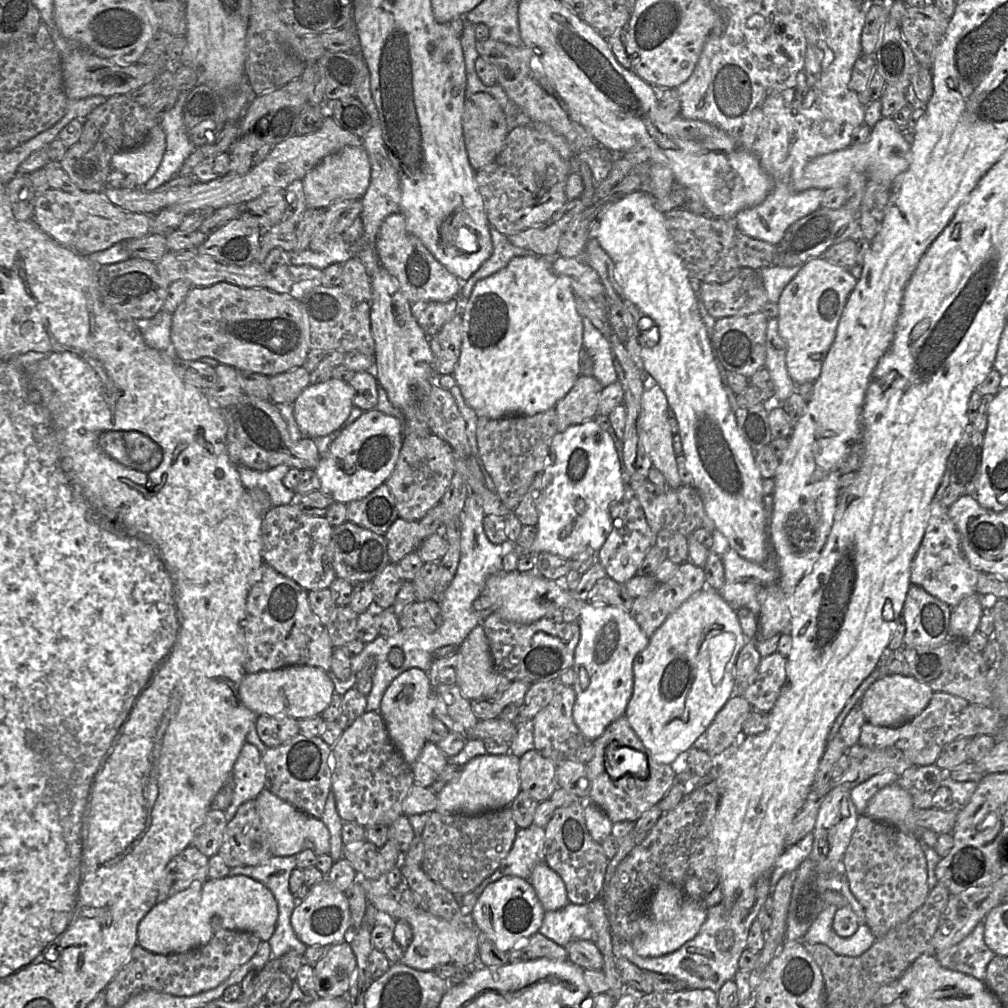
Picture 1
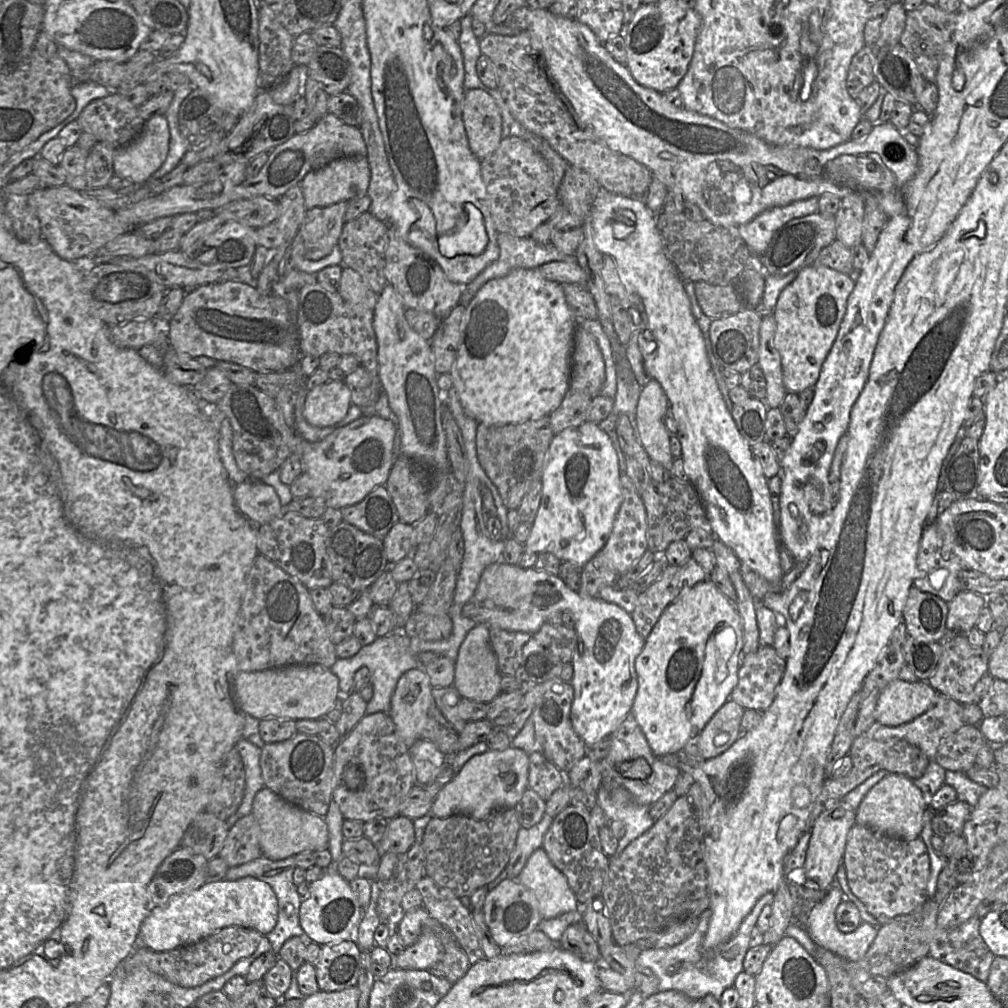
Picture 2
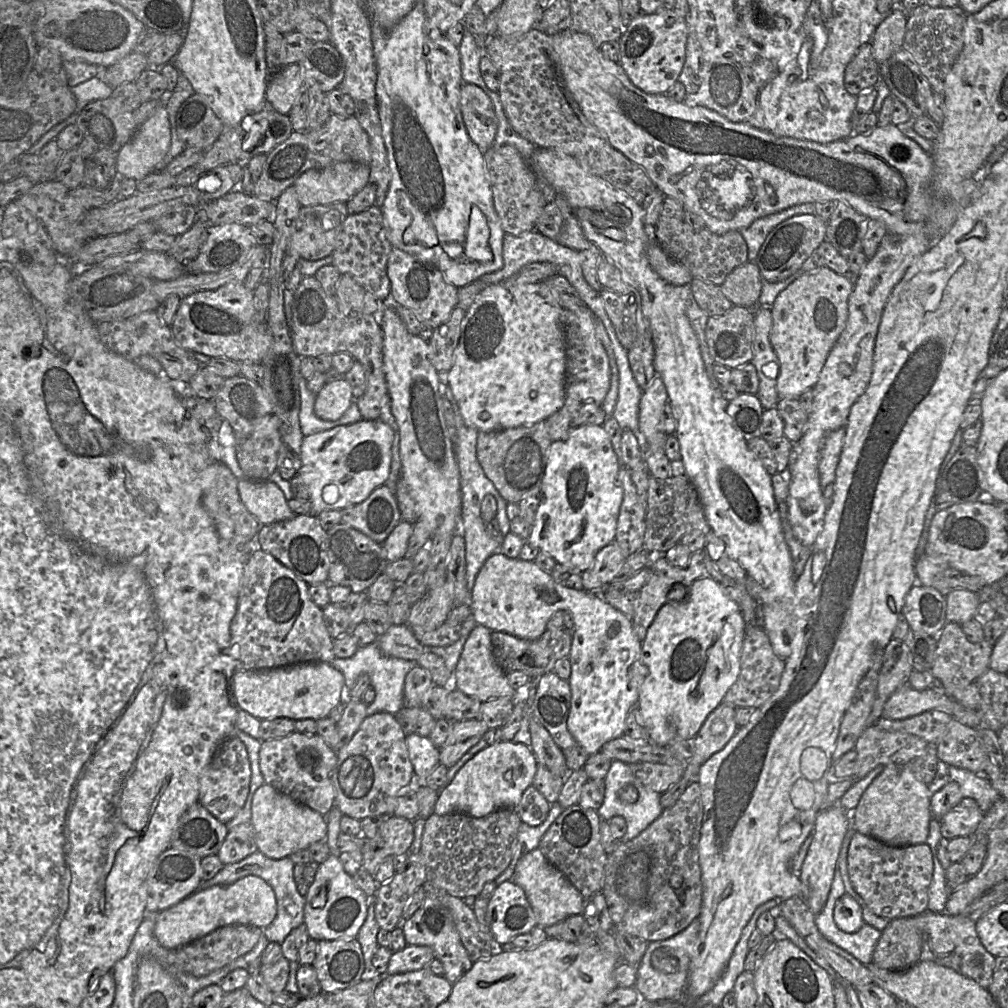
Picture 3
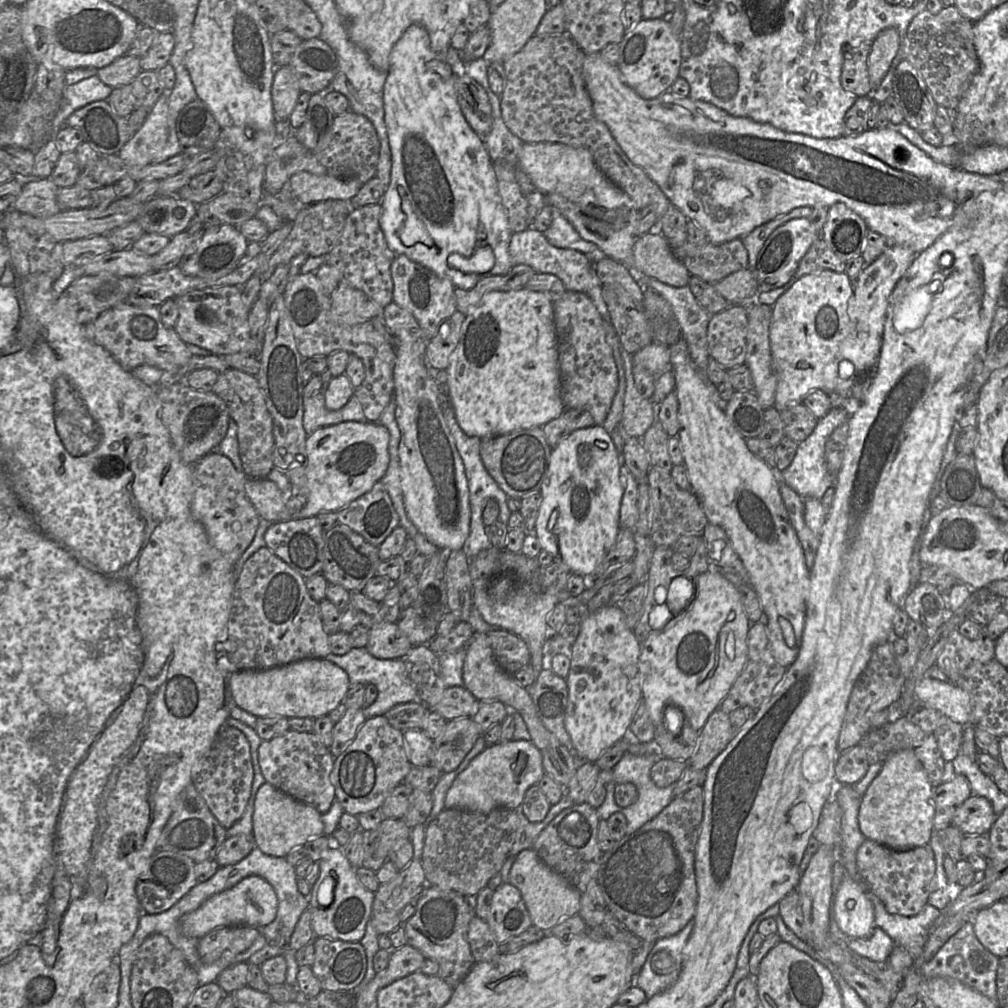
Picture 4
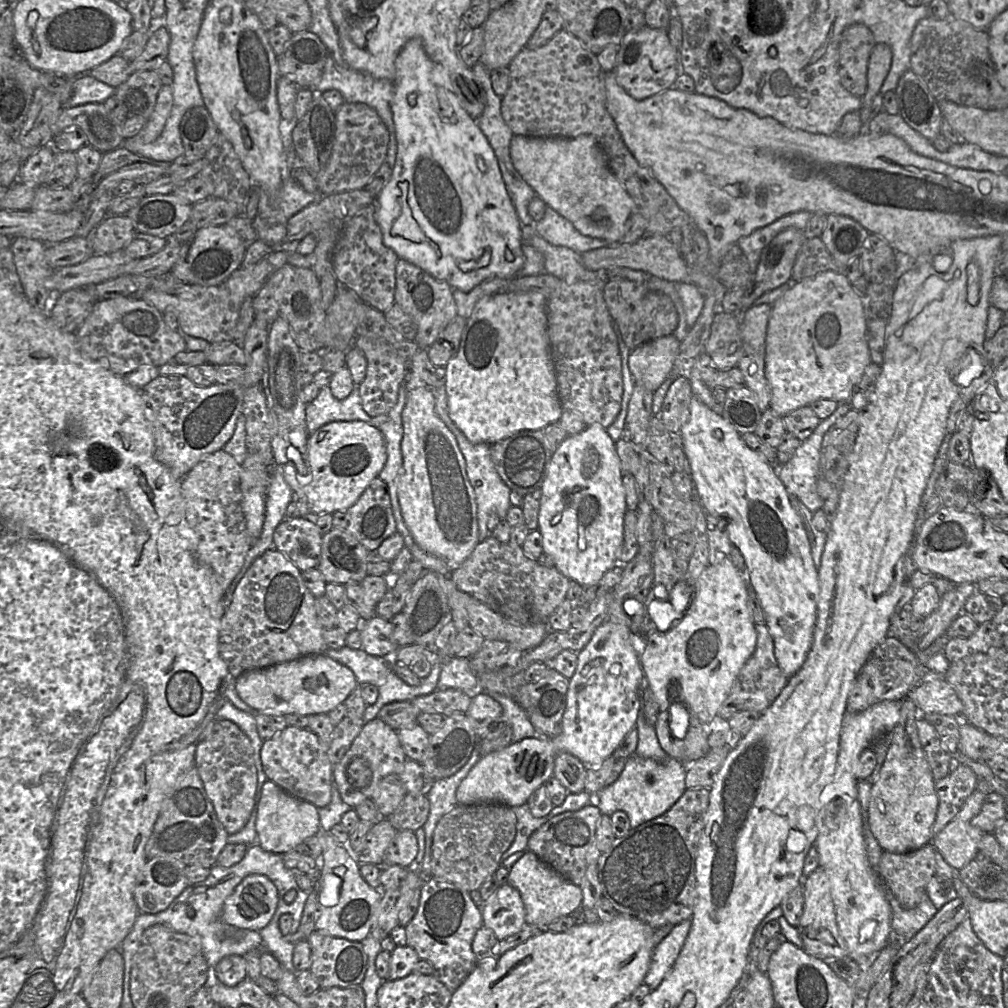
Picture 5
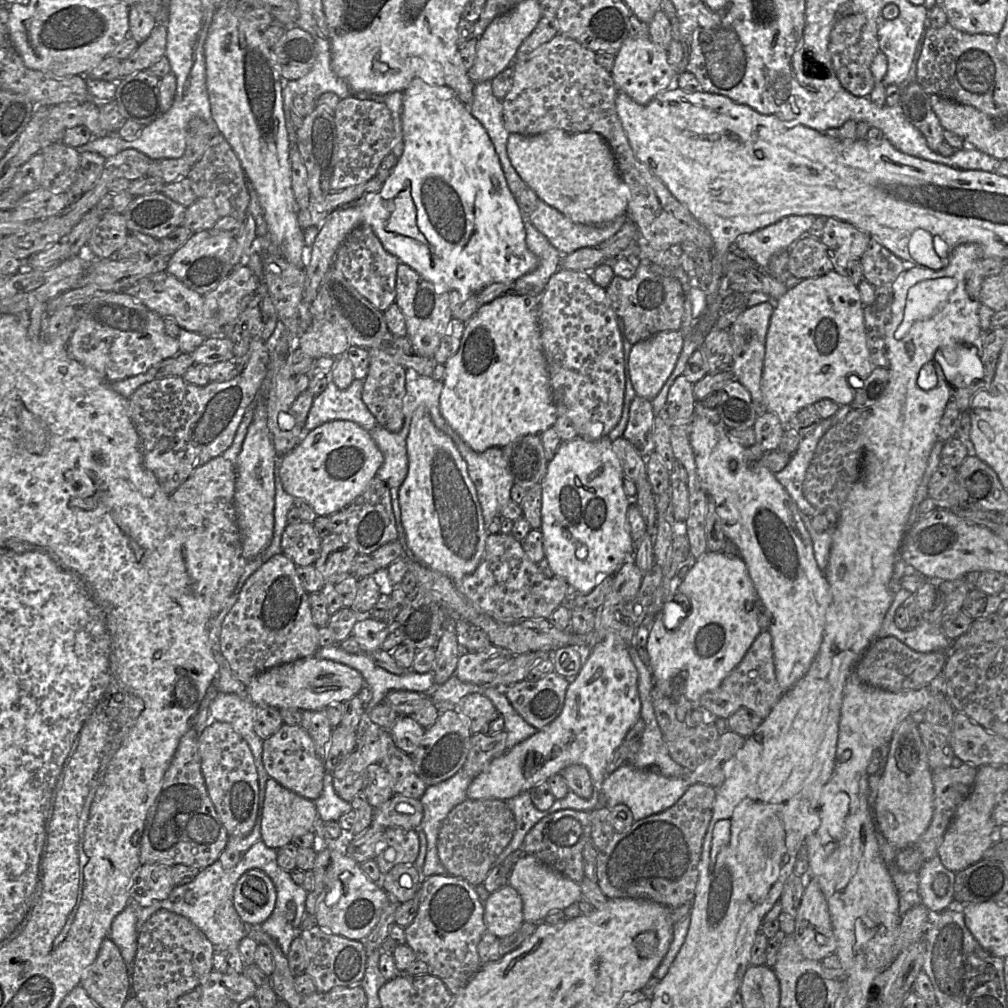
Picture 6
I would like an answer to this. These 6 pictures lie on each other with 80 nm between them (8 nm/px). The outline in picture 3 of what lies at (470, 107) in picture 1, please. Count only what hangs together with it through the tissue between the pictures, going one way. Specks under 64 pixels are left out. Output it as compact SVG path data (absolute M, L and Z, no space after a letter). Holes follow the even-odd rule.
M462 82L459 104L470 139L482 151L487 150L494 143L498 128L492 100L479 86Z

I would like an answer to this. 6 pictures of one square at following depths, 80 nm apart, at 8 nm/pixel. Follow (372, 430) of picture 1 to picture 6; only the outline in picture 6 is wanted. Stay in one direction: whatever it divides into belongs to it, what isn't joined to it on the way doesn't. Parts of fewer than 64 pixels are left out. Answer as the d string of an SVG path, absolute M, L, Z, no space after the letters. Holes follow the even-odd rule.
M333 420L312 431L306 431L298 445L279 458L279 477L286 493L294 498L305 500L317 516L331 516L351 504L376 477L383 464L384 456L371 435L355 422Z

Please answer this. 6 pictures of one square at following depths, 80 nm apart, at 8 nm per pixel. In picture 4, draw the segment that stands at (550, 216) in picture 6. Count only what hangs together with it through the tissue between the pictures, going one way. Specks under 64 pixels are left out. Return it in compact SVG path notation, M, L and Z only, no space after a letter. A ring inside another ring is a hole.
M552 207L550 227L542 233L551 245L558 248L574 249L588 257L598 257L600 252L594 243L586 241L580 236L578 231L556 207Z

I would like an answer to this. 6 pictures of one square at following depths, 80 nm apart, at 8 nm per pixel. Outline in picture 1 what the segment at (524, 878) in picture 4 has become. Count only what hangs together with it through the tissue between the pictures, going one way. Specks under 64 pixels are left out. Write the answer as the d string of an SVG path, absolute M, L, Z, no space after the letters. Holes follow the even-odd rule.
M543 861L528 879L545 911L560 910L570 903L562 878Z

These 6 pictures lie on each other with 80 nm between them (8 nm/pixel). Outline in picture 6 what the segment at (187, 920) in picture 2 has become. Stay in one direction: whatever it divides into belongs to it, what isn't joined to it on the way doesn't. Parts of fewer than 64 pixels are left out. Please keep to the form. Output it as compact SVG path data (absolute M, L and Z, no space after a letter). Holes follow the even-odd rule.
M251 869L238 880L233 904L245 924L261 925L272 914L277 899L276 888L263 871Z

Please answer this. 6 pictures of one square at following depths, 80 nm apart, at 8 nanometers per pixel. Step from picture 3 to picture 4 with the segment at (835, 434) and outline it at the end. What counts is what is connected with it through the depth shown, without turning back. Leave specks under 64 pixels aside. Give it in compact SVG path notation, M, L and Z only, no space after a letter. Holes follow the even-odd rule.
M832 407L827 415L817 421L814 431L802 442L798 443L796 454L790 465L780 471L780 481L792 488L802 499L814 498L822 500L826 490L833 486L833 479L827 471L824 451L831 433L849 419L848 412L842 407Z

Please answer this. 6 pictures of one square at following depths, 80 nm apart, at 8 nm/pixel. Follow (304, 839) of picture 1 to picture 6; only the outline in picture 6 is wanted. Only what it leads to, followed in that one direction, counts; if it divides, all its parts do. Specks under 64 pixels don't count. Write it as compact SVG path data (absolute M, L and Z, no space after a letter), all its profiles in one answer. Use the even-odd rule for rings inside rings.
M269 778L266 783L261 840L270 848L279 849L291 843L295 837L313 831L317 809L312 800L304 798Z

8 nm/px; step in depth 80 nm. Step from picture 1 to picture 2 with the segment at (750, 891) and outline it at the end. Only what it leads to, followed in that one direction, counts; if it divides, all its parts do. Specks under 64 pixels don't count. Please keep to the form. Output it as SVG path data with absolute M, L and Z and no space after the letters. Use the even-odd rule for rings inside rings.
M774 892L766 893L759 898L735 934L729 940L711 950L703 948L703 939L711 917L711 910L707 908L698 917L698 926L688 938L677 945L665 948L643 946L636 964L647 967L654 972L659 980L659 992L674 990L692 999L700 999L711 994L719 1001L722 993L727 988L734 986L735 978L740 972L744 971L743 960L749 949L751 931L756 926L763 907L766 905L772 906L773 899ZM671 966L675 966L675 973L669 974L668 969Z

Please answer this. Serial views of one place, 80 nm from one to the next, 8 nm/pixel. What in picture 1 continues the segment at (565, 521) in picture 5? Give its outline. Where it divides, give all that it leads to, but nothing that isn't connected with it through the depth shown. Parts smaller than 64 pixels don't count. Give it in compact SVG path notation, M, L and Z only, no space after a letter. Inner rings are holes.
M594 419L568 427L552 439L548 461L543 470L542 493L538 504L537 535L530 554L550 552L565 559L584 552L598 552L612 530L611 509L624 494L624 474L614 442Z

